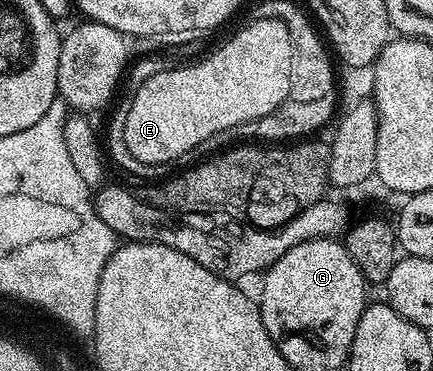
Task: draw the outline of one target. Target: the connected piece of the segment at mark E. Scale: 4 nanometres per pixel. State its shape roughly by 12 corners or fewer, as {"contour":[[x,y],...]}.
{"contour":[[252,18],[132,92],[125,140],[171,160],[289,99],[284,21]]}

